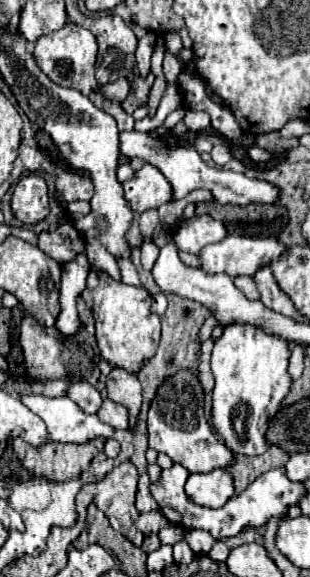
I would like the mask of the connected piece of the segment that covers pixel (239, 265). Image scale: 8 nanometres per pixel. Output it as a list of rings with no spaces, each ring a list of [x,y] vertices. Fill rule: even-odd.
[[[227,235],[223,241],[207,245],[201,251],[203,271],[207,273],[227,273],[253,275],[261,265],[271,265],[285,253],[287,245],[277,237],[239,237]]]

